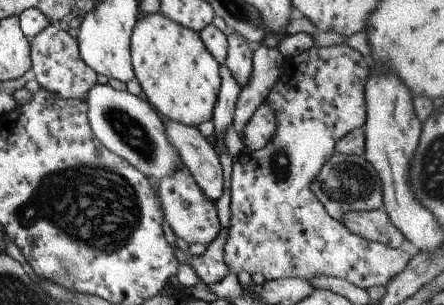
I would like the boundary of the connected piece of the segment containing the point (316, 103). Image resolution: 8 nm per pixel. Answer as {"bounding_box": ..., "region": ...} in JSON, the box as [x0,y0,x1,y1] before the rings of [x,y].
{"bounding_box":[222,43,409,289],"region":[[[341,43],[339,45],[331,45],[328,47],[310,47],[297,54],[296,56],[287,57],[284,59],[282,71],[279,73],[277,80],[269,89],[264,103],[271,109],[276,127],[273,136],[259,150],[247,151],[243,150],[232,159],[232,171],[230,175],[230,219],[228,223],[228,231],[226,243],[222,247],[224,254],[224,263],[229,272],[235,273],[239,270],[245,270],[249,274],[261,273],[265,280],[284,279],[289,277],[299,277],[309,280],[312,276],[334,276],[345,279],[347,282],[354,284],[356,287],[367,289],[369,286],[386,286],[388,280],[393,278],[407,264],[409,256],[400,249],[393,249],[381,243],[366,241],[360,236],[351,234],[344,224],[333,220],[323,208],[323,205],[315,198],[310,185],[314,181],[316,174],[321,170],[325,161],[335,152],[335,143],[344,137],[351,130],[364,126],[365,120],[365,99],[364,86],[365,79],[368,75],[370,64],[361,53]]]}

